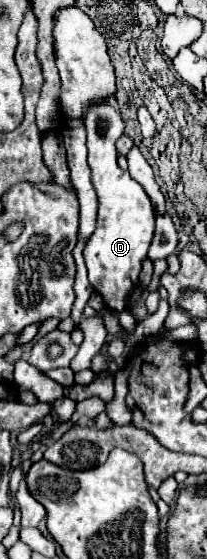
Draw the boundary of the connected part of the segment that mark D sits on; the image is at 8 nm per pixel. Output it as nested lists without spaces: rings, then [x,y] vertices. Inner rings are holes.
[[[103,100],[85,110],[85,128],[87,128],[87,162],[91,168],[91,184],[97,194],[99,210],[95,232],[85,248],[85,262],[89,268],[91,286],[103,296],[105,306],[117,314],[119,324],[133,332],[135,318],[127,310],[127,298],[137,288],[141,262],[147,258],[155,230],[155,210],[145,190],[135,182],[129,172],[117,166],[115,142],[123,134],[121,114],[111,100]]]

